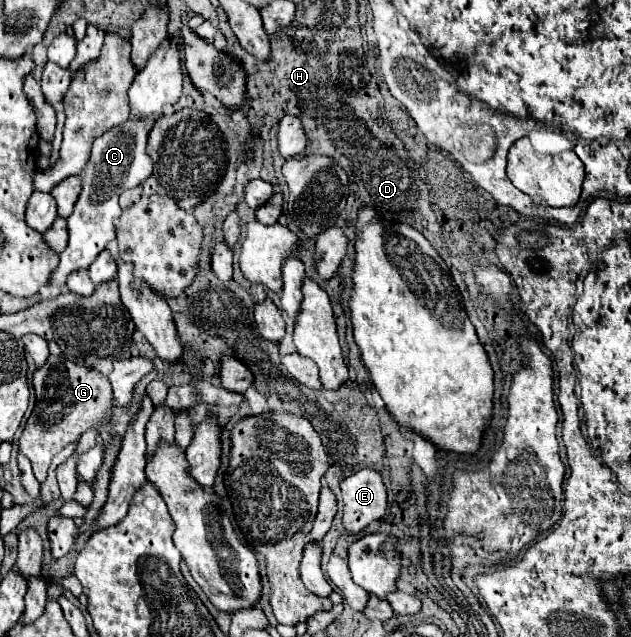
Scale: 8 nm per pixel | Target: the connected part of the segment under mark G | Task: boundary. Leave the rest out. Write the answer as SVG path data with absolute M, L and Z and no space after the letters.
M48 357L44 367L38 367L32 377L36 391L36 407L20 435L20 453L32 461L38 481L46 481L52 457L76 441L84 431L100 427L110 417L110 381L98 371L78 365L66 357Z

